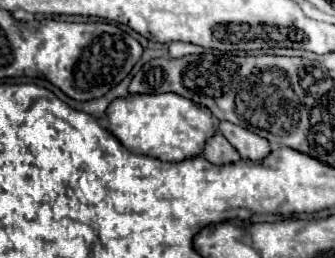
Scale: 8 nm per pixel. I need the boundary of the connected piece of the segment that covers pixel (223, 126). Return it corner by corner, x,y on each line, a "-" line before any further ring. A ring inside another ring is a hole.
221,121
217,127
219,127
219,133
227,137
227,141
239,151
243,159
263,161
271,153
271,145
267,143
267,139
259,139
259,135
251,135
251,131
239,125

